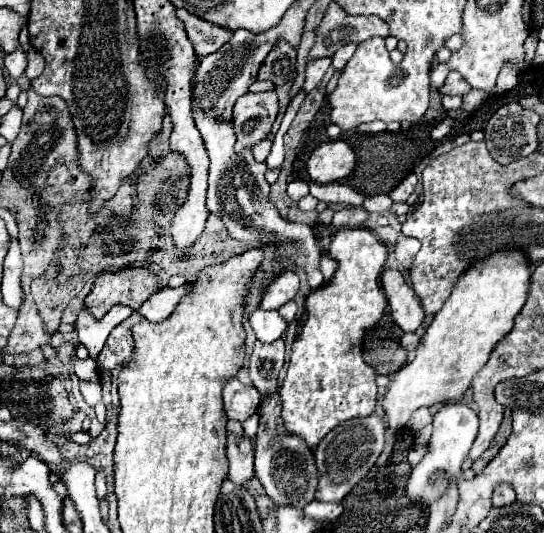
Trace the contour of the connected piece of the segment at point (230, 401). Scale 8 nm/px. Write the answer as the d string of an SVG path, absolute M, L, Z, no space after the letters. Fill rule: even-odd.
M231 378L223 390L223 400L225 400L225 410L231 420L245 422L249 416L257 412L261 394L257 392L255 386L245 386L235 378Z

